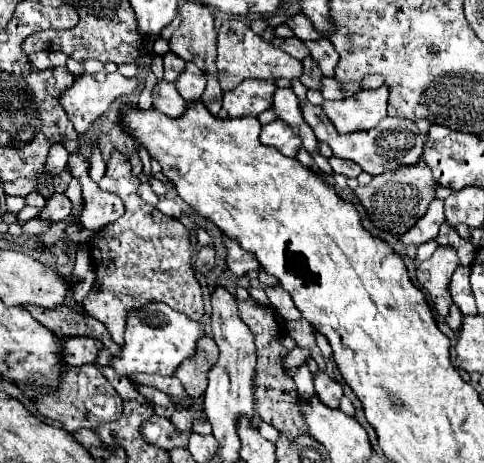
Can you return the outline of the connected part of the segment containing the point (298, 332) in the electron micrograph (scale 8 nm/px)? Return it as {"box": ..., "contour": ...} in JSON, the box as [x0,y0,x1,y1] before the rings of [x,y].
{"box":[286,321,326,367],"contour":[[[286,321],[286,331],[296,341],[298,347],[310,349],[312,359],[316,359],[318,367],[326,367],[326,361],[322,357],[322,351],[318,349],[316,339],[314,339],[314,329],[312,329],[312,325],[308,321]]]}

